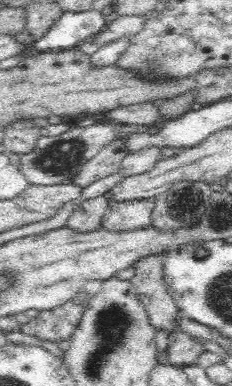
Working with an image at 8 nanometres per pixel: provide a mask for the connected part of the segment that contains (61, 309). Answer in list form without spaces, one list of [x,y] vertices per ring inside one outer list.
[[[77,292],[71,300],[51,310],[40,311],[39,315],[21,326],[22,332],[45,340],[69,340],[75,325],[88,305],[89,295]]]

